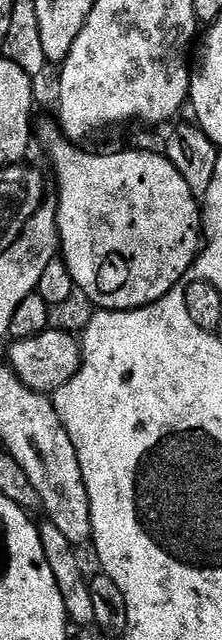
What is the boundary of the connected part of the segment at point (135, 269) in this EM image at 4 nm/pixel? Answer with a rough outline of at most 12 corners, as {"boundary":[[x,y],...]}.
{"boundary":[[39,121],[58,240],[98,310],[153,307],[197,258],[165,153],[85,154]]}

